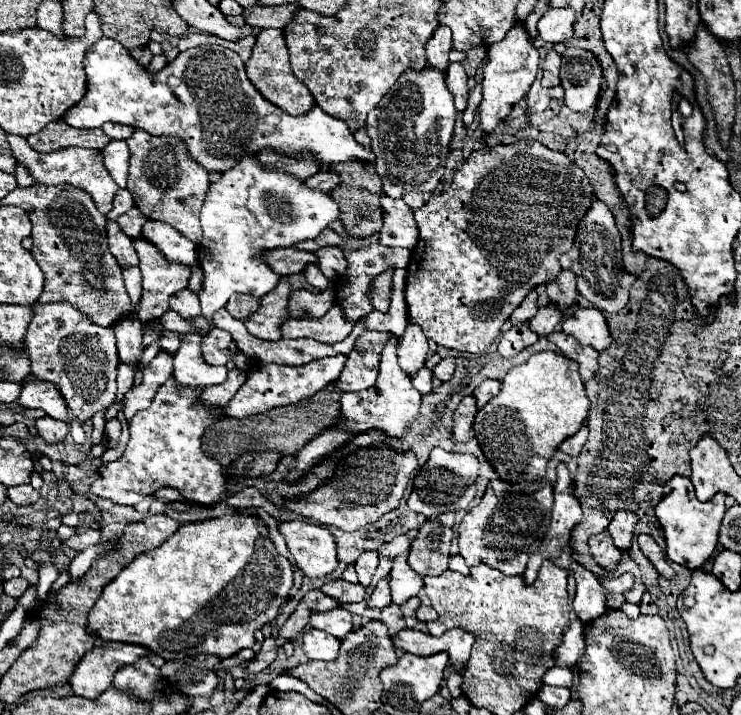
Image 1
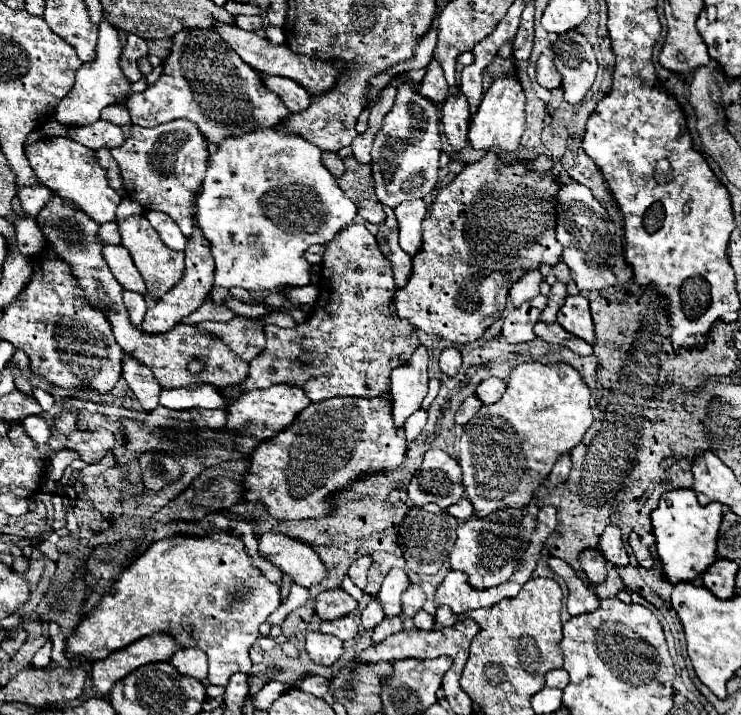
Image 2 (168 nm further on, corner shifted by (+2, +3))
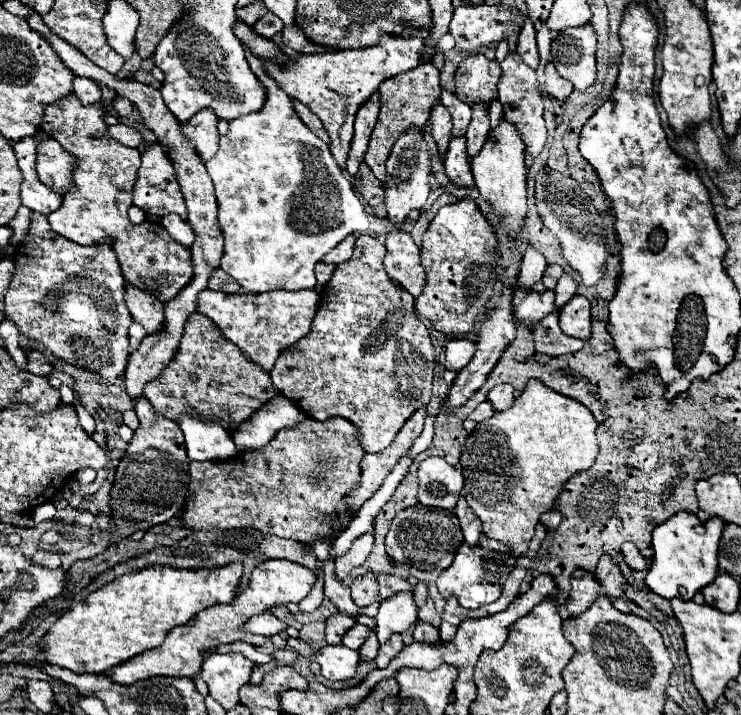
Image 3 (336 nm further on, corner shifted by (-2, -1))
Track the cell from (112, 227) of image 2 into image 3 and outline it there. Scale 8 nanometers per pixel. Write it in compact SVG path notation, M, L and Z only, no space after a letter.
M32 212L28 234L26 234L24 242L20 242L20 246L18 246L16 252L14 252L14 272L12 272L10 286L8 286L6 294L4 294L4 304L6 304L4 312L6 312L6 318L12 320L24 336L28 336L32 342L42 344L42 346L44 346L46 350L50 350L56 358L66 360L66 362L72 362L72 364L78 364L78 366L82 366L82 368L86 368L86 370L90 370L90 372L96 372L96 374L100 374L100 376L104 376L104 378L112 378L112 380L114 380L114 378L120 378L120 376L124 374L124 366L126 366L126 362L128 362L128 354L124 354L124 350L128 348L128 328L130 328L130 324L132 324L132 314L128 312L126 302L124 302L124 286L126 286L126 282L124 282L124 276L120 274L120 266L118 266L118 262L116 262L116 254L114 254L112 246L80 246L80 244L76 244L76 242L72 242L72 240L66 240L64 236L58 236L58 234L50 228L48 216L38 214L38 212Z

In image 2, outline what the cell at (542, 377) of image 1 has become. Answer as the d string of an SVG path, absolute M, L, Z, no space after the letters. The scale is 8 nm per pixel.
M524 362L520 366L516 366L512 372L510 372L510 382L508 382L508 388L504 392L504 396L494 402L494 404L488 404L488 406L482 406L478 410L478 414L464 426L464 434L460 438L460 466L462 466L462 472L464 472L464 488L466 488L466 494L468 494L468 500L472 502L474 506L474 512L482 516L494 512L494 510L500 510L500 508L524 508L530 504L530 500L534 498L534 490L544 482L544 478L550 474L554 462L558 460L558 456L562 452L570 452L578 442L580 438L584 436L584 432L590 428L590 424L594 422L594 416L592 416L592 408L590 408L590 388L584 384L584 378L582 374L566 364L566 362L552 362L552 364L542 364L542 362Z

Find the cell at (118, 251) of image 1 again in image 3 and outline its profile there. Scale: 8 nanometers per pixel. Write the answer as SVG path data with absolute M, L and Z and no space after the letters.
M128 286L128 310L132 318L142 324L146 334L156 334L164 328L164 304L144 290Z

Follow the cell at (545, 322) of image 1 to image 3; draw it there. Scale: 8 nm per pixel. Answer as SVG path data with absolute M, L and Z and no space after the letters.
M562 274L562 276L560 276L560 280L558 280L556 288L554 288L558 310L576 294L576 288L578 288L578 282L576 282L572 276L568 276L568 274Z

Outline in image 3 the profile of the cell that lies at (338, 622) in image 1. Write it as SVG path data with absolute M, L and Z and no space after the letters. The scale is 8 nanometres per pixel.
M356 624L352 630L348 630L348 634L344 634L344 646L346 648L352 648L352 650L358 650L366 642L366 638L370 636L368 632L370 630L366 626Z

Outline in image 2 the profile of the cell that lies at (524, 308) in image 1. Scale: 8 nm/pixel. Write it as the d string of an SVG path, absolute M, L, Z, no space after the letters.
M532 270L528 274L524 274L524 278L520 278L520 282L516 282L516 286L512 286L512 292L510 292L510 300L514 306L522 306L524 302L536 298L540 292L538 292L538 286L542 282L542 274L540 270Z

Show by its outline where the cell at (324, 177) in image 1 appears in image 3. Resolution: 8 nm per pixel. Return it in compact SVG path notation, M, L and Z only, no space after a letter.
M432 22L428 26L418 28L414 34L384 34L376 46L370 48L356 48L356 50L338 50L328 54L312 54L300 56L292 60L292 66L272 66L272 62L264 62L280 88L294 100L304 102L324 124L330 134L330 150L336 162L344 168L344 160L348 156L348 146L352 140L354 130L354 116L358 108L368 100L368 96L378 90L378 86L406 70L412 70L422 64L424 60L424 46L428 42L432 30Z

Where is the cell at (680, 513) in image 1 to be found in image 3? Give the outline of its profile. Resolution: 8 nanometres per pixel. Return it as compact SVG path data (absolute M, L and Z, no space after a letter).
M680 512L670 520L666 520L664 524L656 526L652 532L652 550L654 550L652 566L644 578L644 584L654 594L666 600L672 600L672 598L692 600L698 590L708 586L718 576L718 540L720 540L722 528L724 528L724 522L720 518L710 518L708 522L700 522L694 514L688 514L688 512Z

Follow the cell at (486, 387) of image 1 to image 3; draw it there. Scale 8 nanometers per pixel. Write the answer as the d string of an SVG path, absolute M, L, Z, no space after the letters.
M498 384L488 392L488 402L496 410L508 410L514 404L514 388L508 384Z

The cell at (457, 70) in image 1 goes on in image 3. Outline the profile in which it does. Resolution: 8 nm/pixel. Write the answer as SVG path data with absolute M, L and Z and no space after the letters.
M452 138L450 140L450 148L444 156L444 168L446 168L444 170L446 176L456 186L464 186L464 188L474 186L470 164L466 162L466 138Z

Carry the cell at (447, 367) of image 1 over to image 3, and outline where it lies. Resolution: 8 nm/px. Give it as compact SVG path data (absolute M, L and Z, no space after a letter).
M452 338L446 346L446 368L460 372L474 354L474 342L470 338Z

